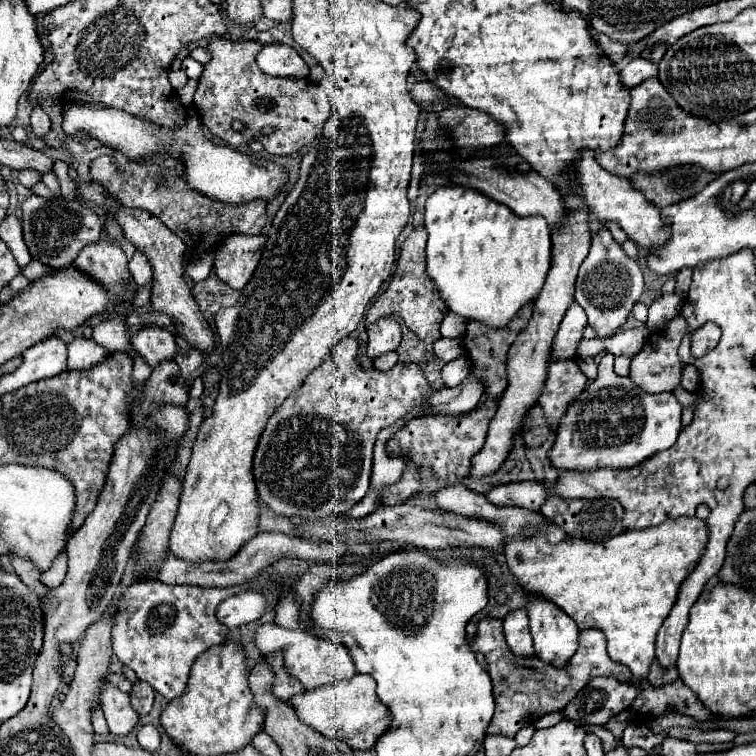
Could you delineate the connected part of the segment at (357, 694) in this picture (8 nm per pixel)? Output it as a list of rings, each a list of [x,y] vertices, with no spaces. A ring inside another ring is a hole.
[[[356,674],[352,680],[342,680],[338,684],[304,690],[286,704],[294,708],[300,722],[306,722],[306,726],[328,738],[346,742],[352,750],[370,750],[378,736],[390,726],[390,710],[376,698],[376,682],[366,674]]]

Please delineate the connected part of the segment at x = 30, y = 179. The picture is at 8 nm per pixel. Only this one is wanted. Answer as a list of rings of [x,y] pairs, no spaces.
[[[20,170],[18,172],[18,182],[26,188],[32,188],[36,182],[40,182],[40,174],[34,170]]]

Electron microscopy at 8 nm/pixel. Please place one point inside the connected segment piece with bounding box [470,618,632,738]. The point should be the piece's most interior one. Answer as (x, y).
(524, 688)

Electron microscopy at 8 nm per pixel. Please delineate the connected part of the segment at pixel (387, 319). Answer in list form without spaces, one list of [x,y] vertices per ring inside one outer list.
[[[382,316],[368,326],[368,356],[376,358],[384,352],[396,350],[402,340],[400,324],[392,316]]]

